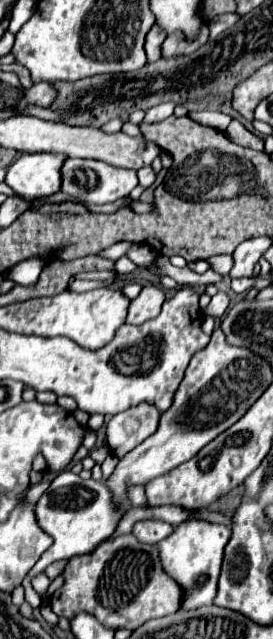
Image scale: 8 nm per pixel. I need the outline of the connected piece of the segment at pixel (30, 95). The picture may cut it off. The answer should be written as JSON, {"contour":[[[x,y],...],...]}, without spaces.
{"contour":[[[43,82],[33,84],[33,88],[25,90],[25,94],[23,94],[23,104],[25,106],[33,104],[33,106],[47,108],[49,102],[53,102],[53,88],[51,88],[51,84],[43,84]]]}

